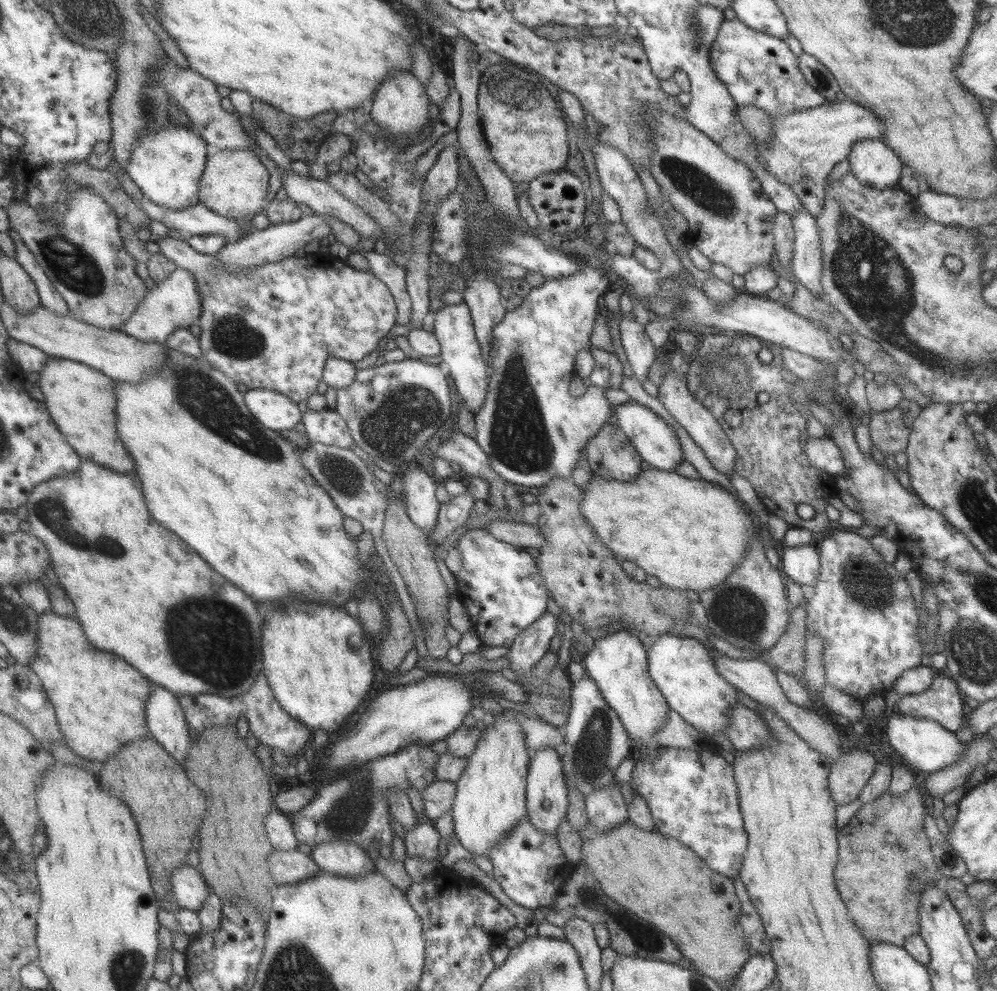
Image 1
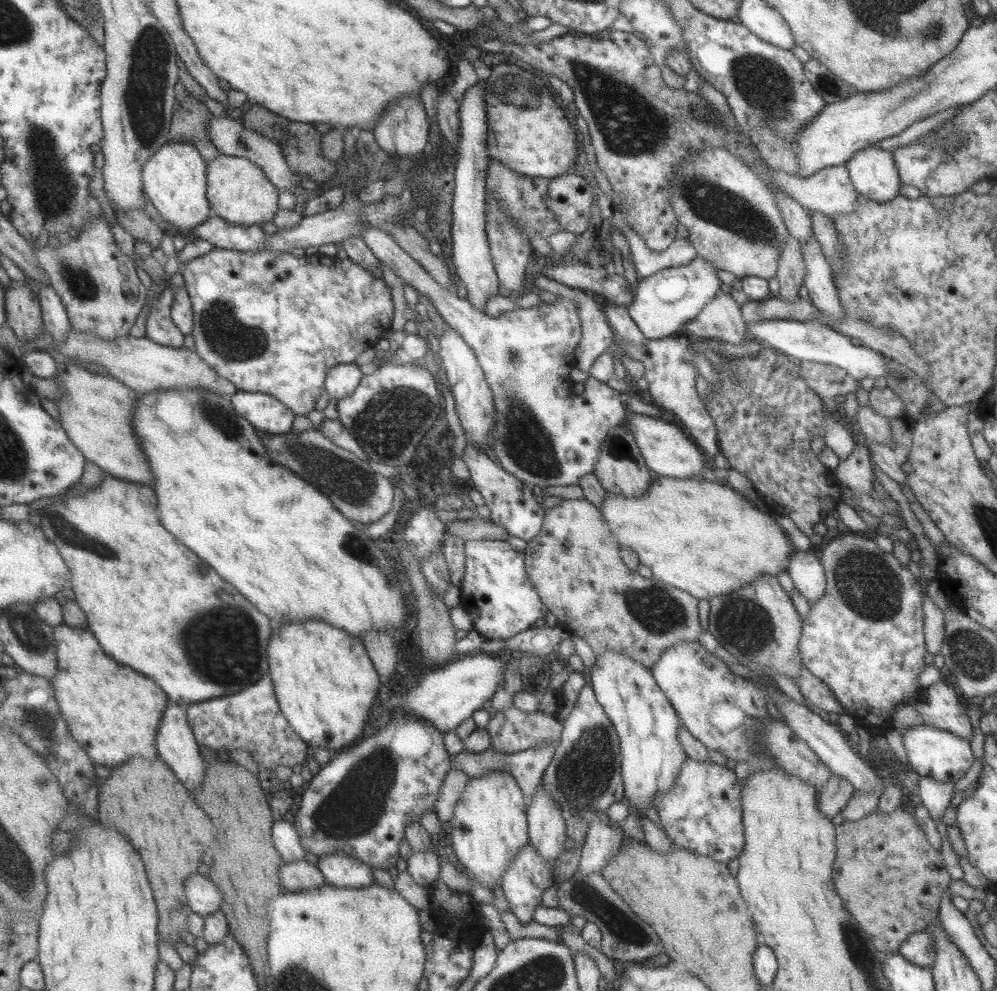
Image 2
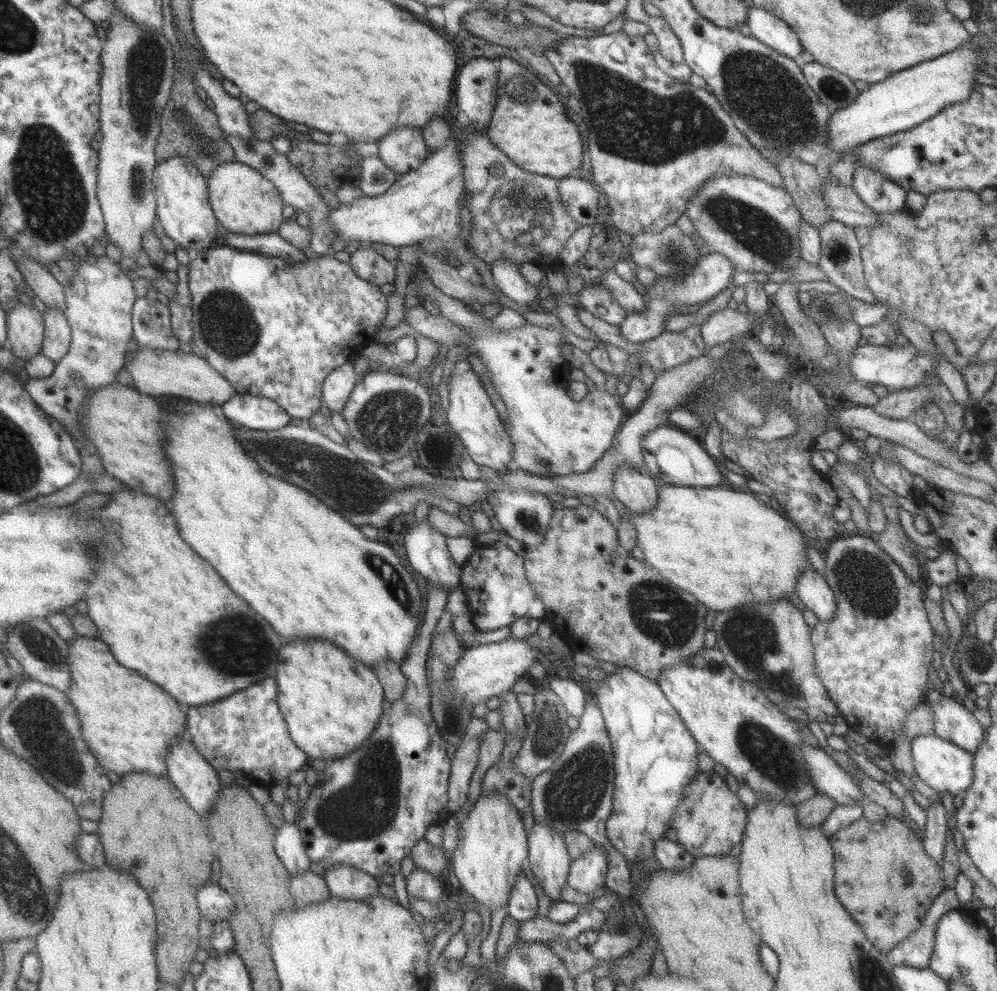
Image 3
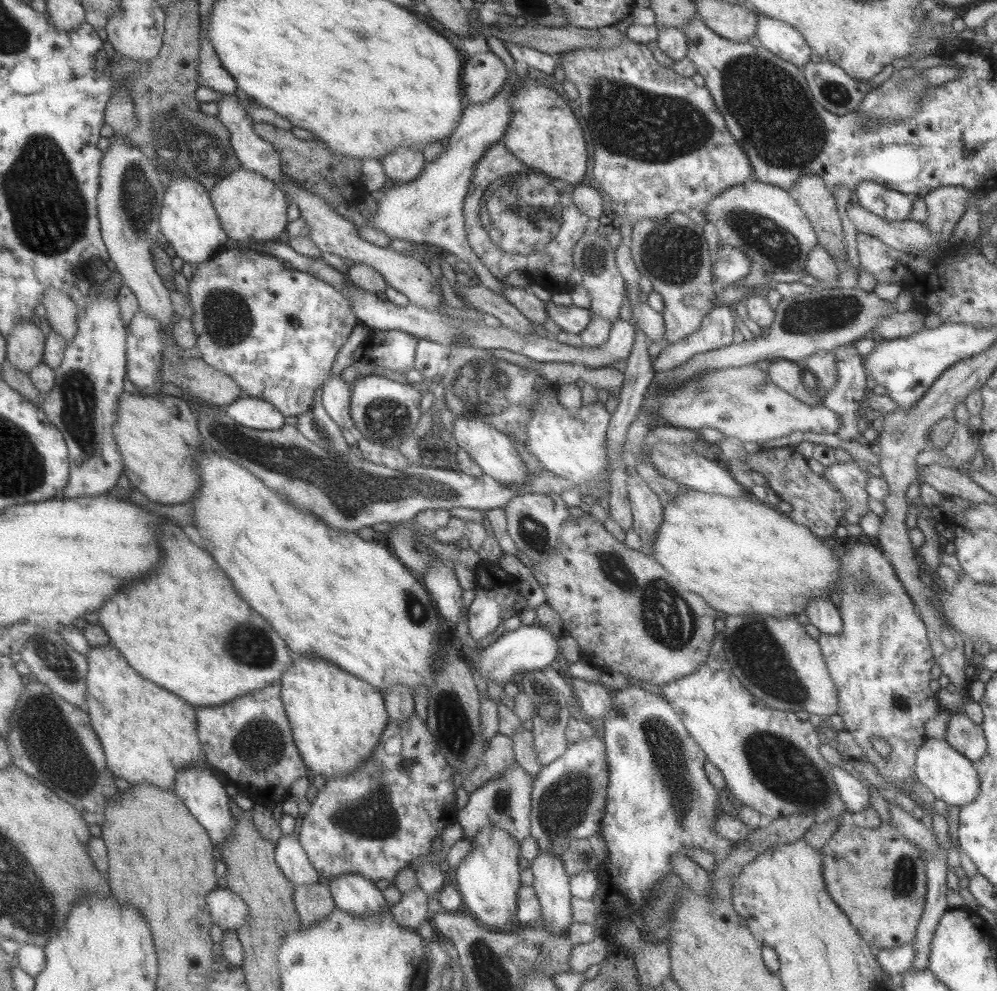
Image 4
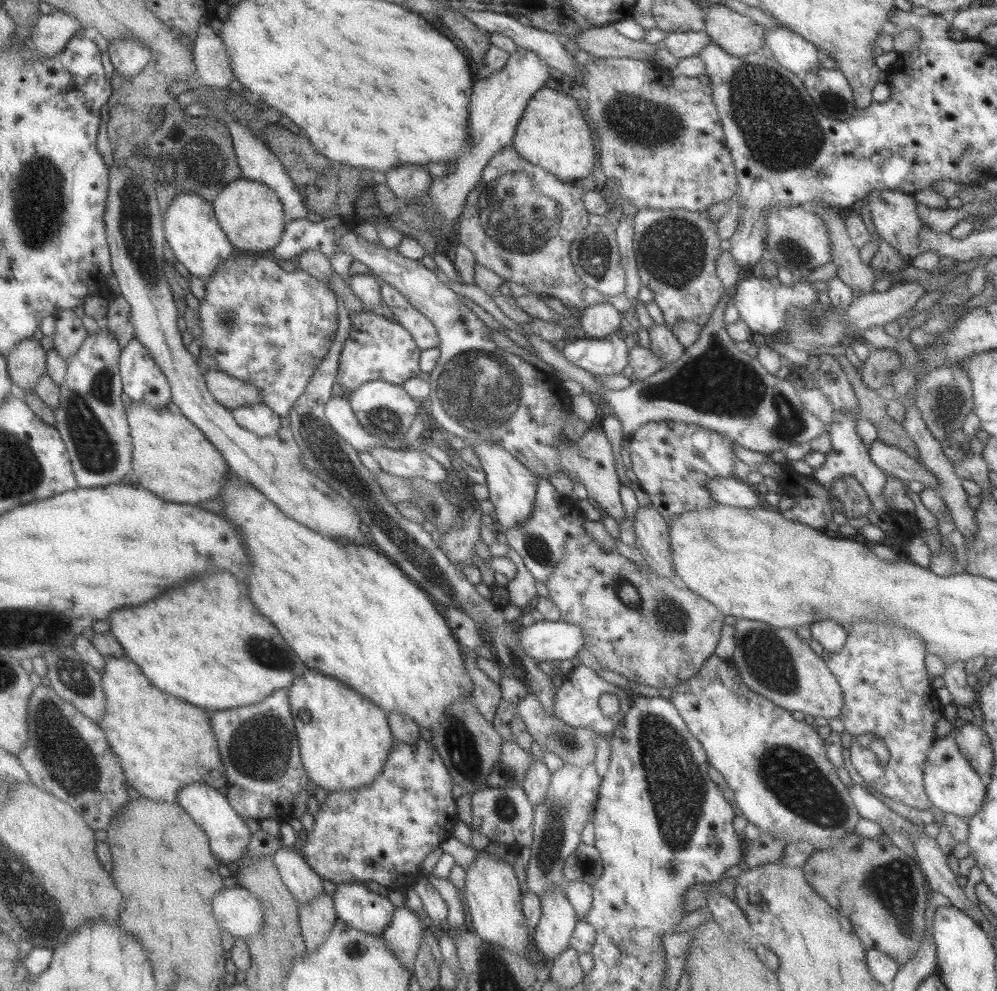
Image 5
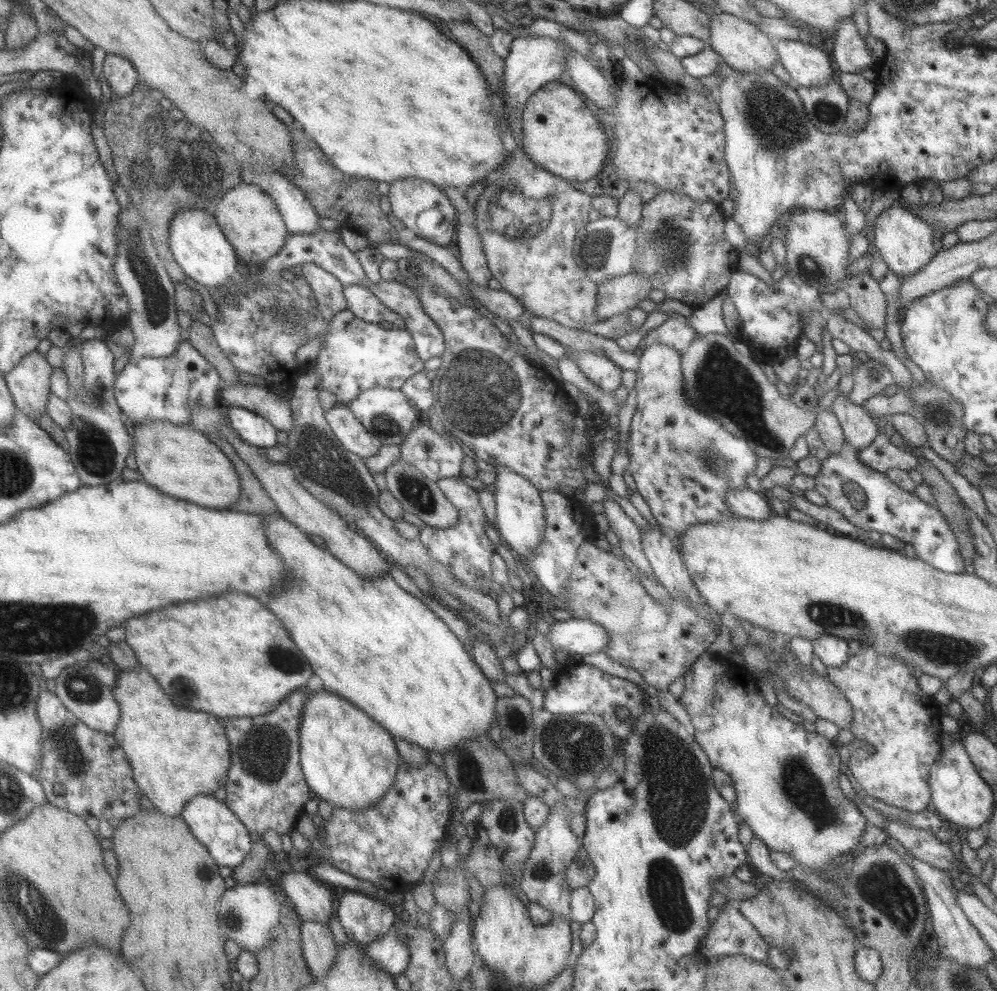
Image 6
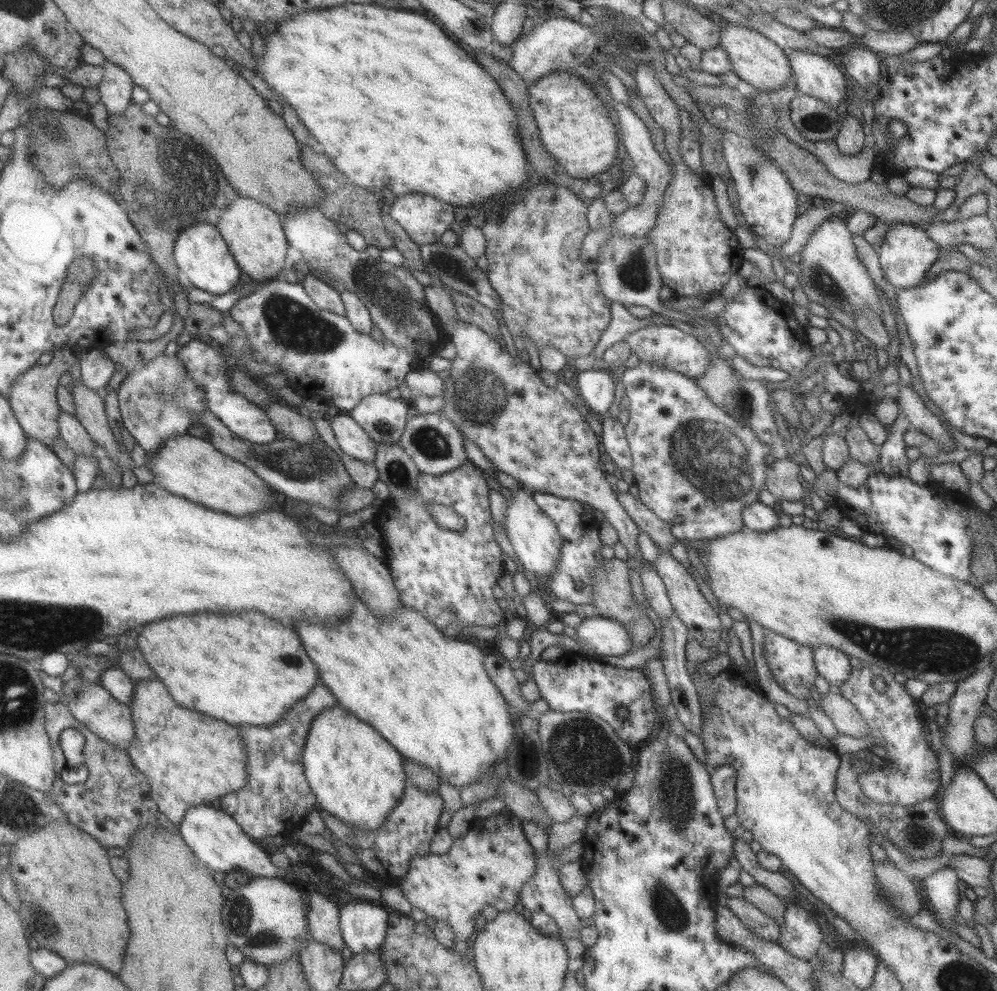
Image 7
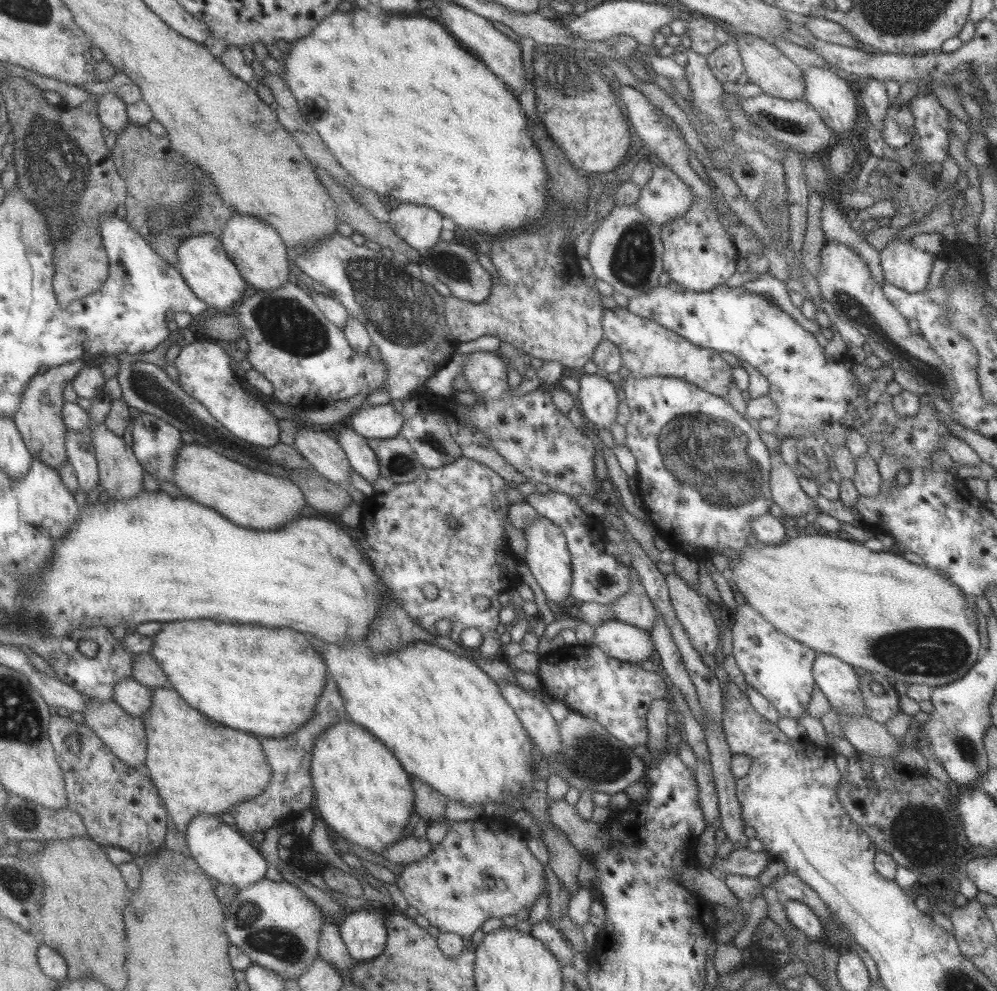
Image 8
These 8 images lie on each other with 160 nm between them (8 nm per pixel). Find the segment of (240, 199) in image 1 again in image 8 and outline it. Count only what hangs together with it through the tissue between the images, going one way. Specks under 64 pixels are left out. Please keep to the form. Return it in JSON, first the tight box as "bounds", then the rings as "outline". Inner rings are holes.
{"bounds":[219,215,289,290],"outline":[[[234,215],[225,223],[219,236],[224,251],[233,261],[241,278],[256,290],[281,288],[289,276],[289,258],[281,237],[267,224],[254,216]]]}

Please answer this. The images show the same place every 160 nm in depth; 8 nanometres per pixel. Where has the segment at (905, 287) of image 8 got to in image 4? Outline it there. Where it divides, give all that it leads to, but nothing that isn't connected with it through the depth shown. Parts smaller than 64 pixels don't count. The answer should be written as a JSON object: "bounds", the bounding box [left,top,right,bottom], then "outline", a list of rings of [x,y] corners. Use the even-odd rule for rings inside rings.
{"bounds":[853,180,913,222],"outline":[[[862,180],[857,184],[853,190],[853,199],[867,212],[889,222],[907,219],[913,205],[912,197],[870,180]]]}

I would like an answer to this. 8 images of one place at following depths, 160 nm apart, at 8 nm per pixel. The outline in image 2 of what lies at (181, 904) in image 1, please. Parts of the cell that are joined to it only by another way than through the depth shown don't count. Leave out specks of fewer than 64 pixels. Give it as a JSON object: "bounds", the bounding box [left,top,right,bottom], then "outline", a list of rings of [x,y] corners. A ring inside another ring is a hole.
{"bounds":[183,873,221,917],"outline":[[[194,873],[183,882],[183,890],[187,898],[187,906],[201,917],[209,917],[220,911],[221,892],[207,878]]]}

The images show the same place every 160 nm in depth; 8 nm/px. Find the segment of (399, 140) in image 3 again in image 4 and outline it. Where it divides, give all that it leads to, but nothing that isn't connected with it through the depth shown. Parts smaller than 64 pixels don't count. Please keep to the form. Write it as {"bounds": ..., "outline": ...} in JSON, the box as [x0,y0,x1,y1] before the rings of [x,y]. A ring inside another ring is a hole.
{"bounds":[381,146,426,184],"outline":[[[400,146],[382,158],[381,164],[388,179],[394,184],[413,180],[424,167],[426,161],[421,148]]]}

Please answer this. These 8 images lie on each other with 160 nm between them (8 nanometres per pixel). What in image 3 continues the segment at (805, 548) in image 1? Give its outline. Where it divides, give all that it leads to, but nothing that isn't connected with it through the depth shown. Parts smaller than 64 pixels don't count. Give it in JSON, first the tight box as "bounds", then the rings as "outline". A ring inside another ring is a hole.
{"bounds":[795,565,836,621],"outline":[[[811,565],[806,566],[797,577],[795,590],[799,600],[818,621],[831,620],[834,617],[836,609],[834,594],[824,577],[815,573]]]}

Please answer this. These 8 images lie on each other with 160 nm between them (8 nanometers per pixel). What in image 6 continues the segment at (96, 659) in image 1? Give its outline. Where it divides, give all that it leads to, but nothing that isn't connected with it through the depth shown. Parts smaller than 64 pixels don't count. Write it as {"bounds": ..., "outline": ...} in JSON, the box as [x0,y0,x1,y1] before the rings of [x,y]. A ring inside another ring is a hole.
{"bounds":[109,659,230,816],"outline":[[[109,659],[117,679],[111,688],[119,705],[119,722],[112,733],[120,744],[132,768],[133,780],[153,804],[165,816],[180,816],[185,803],[198,794],[213,794],[226,783],[230,767],[229,741],[224,722],[208,712],[189,710],[173,703],[160,684],[147,671],[138,666],[135,669],[117,669]]]}

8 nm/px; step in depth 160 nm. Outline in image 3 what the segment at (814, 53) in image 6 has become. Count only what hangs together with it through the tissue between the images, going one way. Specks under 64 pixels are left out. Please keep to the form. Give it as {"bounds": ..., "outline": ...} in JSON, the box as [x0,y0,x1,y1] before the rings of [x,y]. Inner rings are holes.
{"bounds":[746,7,803,59],"outline":[[[748,7],[746,25],[751,36],[771,48],[771,50],[794,59],[803,52],[798,36],[783,19],[773,16],[761,7]]]}

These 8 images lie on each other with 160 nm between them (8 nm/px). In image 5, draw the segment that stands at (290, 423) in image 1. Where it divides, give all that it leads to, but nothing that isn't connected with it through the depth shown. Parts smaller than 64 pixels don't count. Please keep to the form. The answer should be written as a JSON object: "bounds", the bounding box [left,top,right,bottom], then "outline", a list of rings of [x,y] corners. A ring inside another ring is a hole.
{"bounds":[230,404,280,437],"outline":[[[255,404],[230,410],[234,422],[257,437],[273,437],[280,428],[280,416],[265,404]]]}

